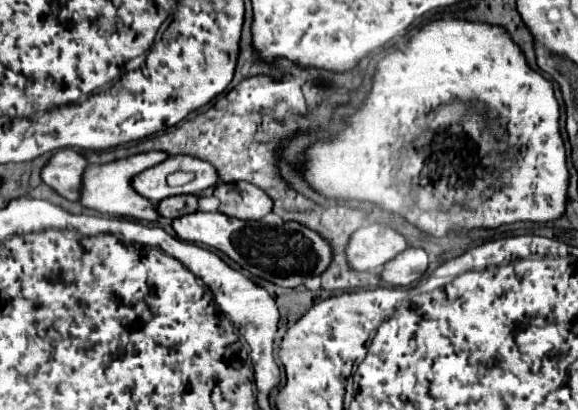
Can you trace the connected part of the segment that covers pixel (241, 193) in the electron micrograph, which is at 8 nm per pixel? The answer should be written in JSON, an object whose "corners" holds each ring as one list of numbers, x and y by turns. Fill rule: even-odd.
{"corners":[[239,181,239,183,219,183,213,193,221,205,219,211,229,217,239,217,243,221,261,219,273,209,271,197,257,189,251,183]]}

